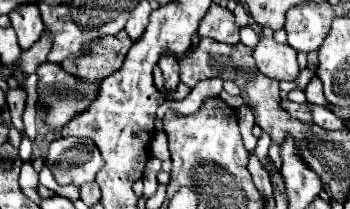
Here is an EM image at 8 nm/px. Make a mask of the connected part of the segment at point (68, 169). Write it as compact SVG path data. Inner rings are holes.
M82 137L56 139L48 149L46 163L60 185L82 185L94 181L104 165L96 145Z

